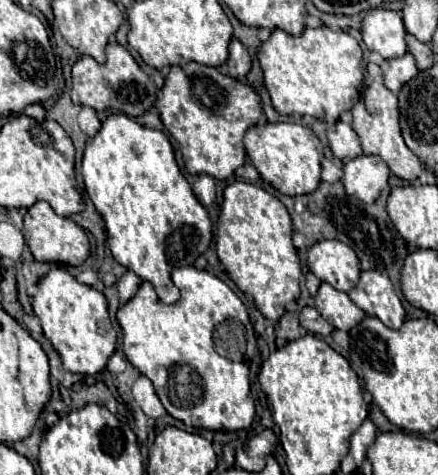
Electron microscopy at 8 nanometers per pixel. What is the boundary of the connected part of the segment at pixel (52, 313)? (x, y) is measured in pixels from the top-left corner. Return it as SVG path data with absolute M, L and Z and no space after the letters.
M52 268L38 284L32 308L40 318L44 336L48 336L56 352L62 356L62 364L68 372L98 374L106 368L106 362L116 348L116 332L112 328L108 302L102 292L80 284L64 268Z

